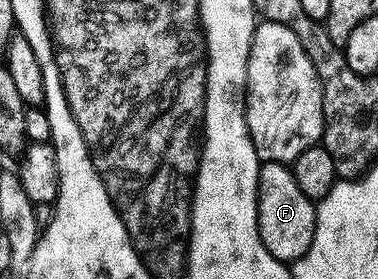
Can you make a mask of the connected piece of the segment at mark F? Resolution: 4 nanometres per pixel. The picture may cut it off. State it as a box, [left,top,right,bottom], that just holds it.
[258,161,316,263]

